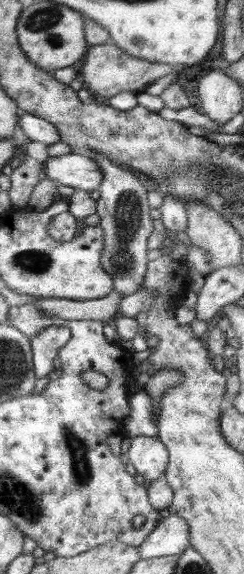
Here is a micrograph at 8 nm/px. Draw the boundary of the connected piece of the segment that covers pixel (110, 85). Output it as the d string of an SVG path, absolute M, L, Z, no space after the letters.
M113 43L89 46L85 63L81 67L84 87L89 92L104 98L112 98L121 92L143 93L152 82L172 73L173 67L166 63L151 63L144 59L127 55Z

